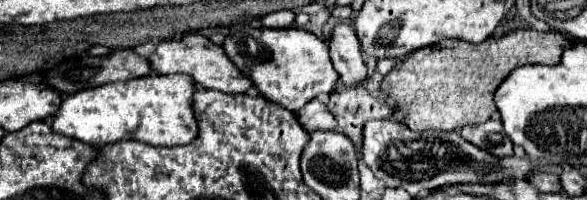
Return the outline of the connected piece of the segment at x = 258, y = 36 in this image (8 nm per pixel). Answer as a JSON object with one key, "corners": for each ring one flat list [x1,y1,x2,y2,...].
{"corners":[[245,26,225,36,221,48,227,58,251,78,263,98,269,98,269,102,275,102,291,112,297,112,319,94,333,92,339,80,339,74,329,58,327,40,297,26,275,30]]}

